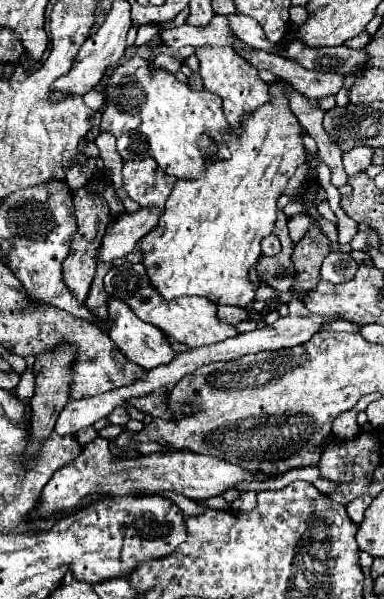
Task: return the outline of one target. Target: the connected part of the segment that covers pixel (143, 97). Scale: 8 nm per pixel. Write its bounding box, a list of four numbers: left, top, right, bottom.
[99,55,229,177]

